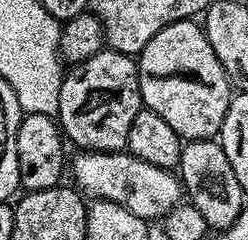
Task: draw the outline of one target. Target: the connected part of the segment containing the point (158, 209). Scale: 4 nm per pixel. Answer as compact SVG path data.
M79 150L78 156L73 156L72 171L74 167L74 179L79 192L85 193L94 199L106 199L108 202L115 202L116 205L122 205L124 209L134 213L147 221L153 219L161 220L174 207L179 206L184 199L184 188L180 182L179 176L173 170L156 165L148 165L148 161L140 161L140 157L120 151L84 151Z

